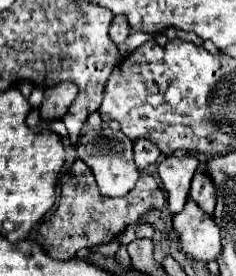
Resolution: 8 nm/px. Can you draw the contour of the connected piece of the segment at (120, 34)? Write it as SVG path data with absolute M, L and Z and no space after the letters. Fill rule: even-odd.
M116 16L110 24L110 38L116 42L116 44L122 44L126 38L128 38L128 20L124 20L124 16Z

